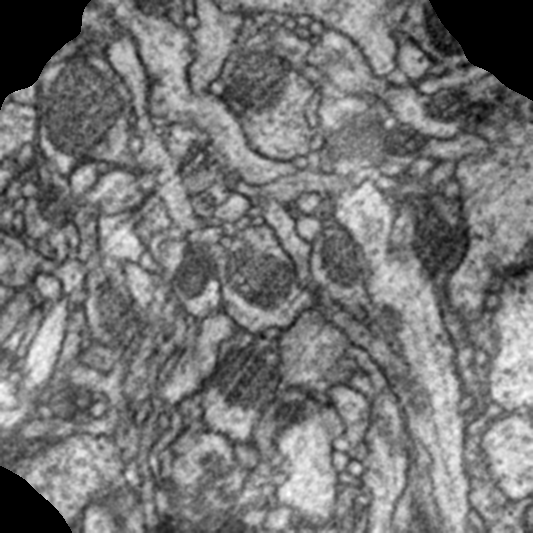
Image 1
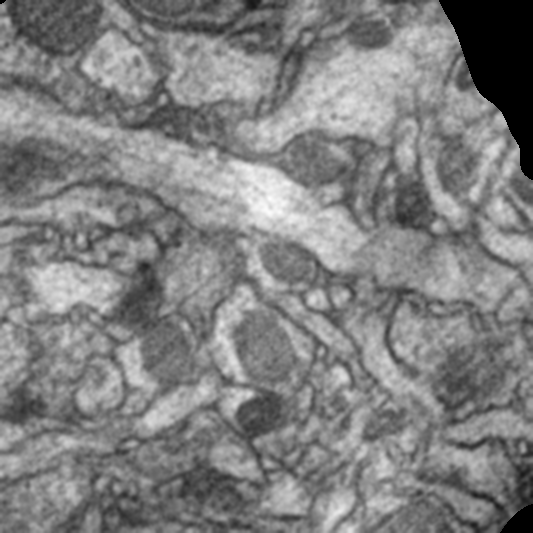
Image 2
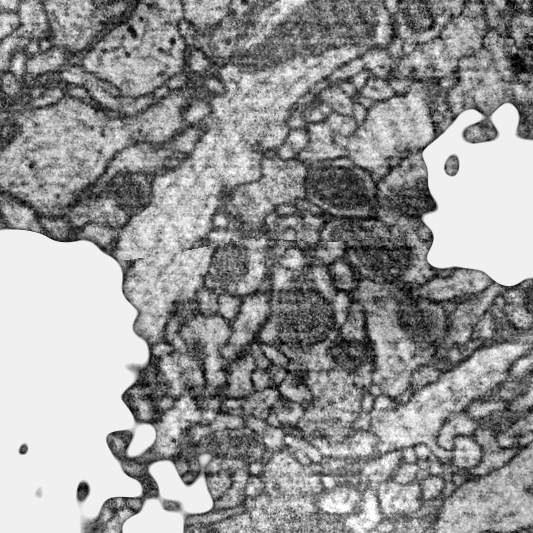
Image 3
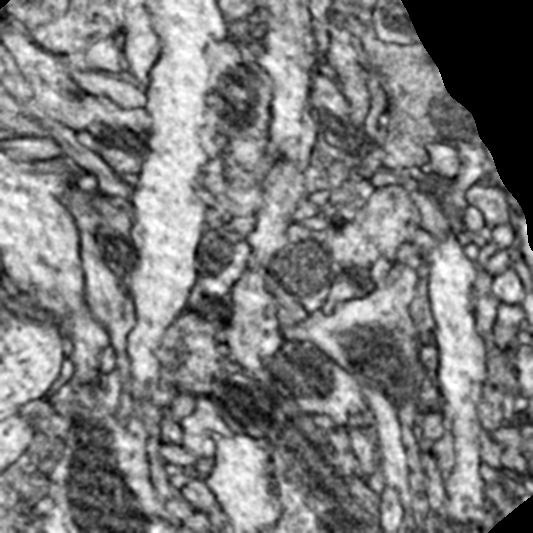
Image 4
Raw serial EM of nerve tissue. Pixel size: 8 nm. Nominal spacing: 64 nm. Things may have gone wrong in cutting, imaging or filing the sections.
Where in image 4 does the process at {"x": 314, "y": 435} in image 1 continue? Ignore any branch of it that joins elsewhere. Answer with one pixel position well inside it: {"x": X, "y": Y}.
{"x": 241, "y": 486}

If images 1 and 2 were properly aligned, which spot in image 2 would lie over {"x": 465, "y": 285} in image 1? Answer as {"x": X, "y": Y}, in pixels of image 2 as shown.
{"x": 274, "y": 135}

